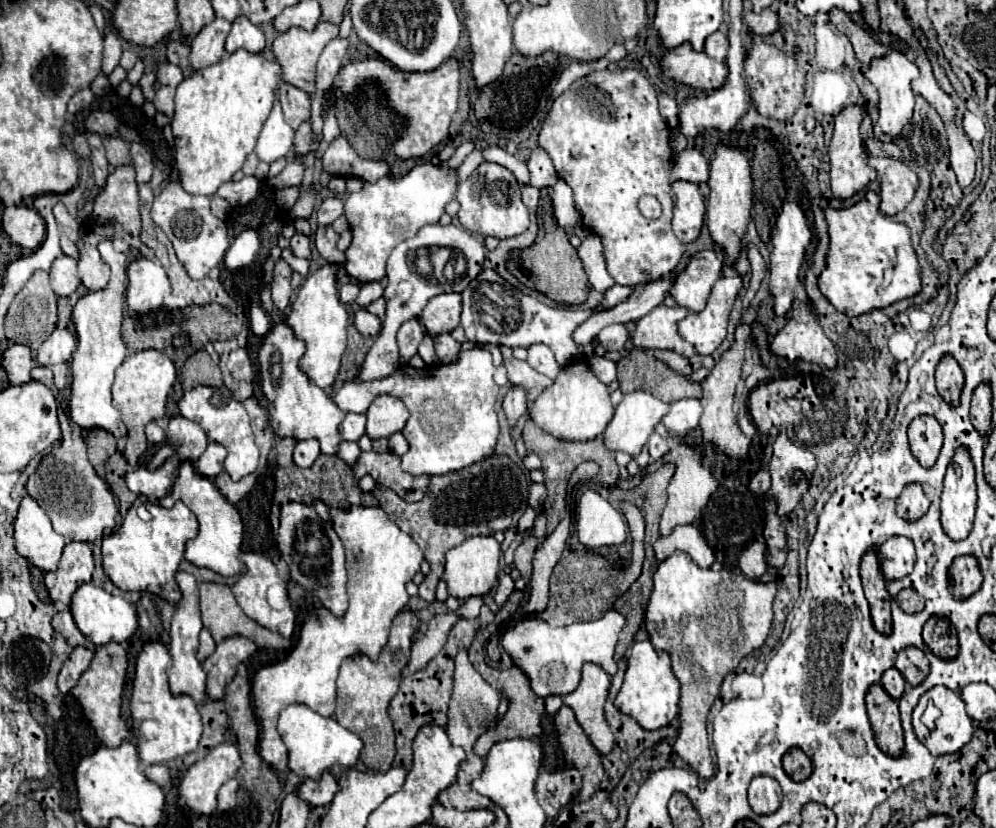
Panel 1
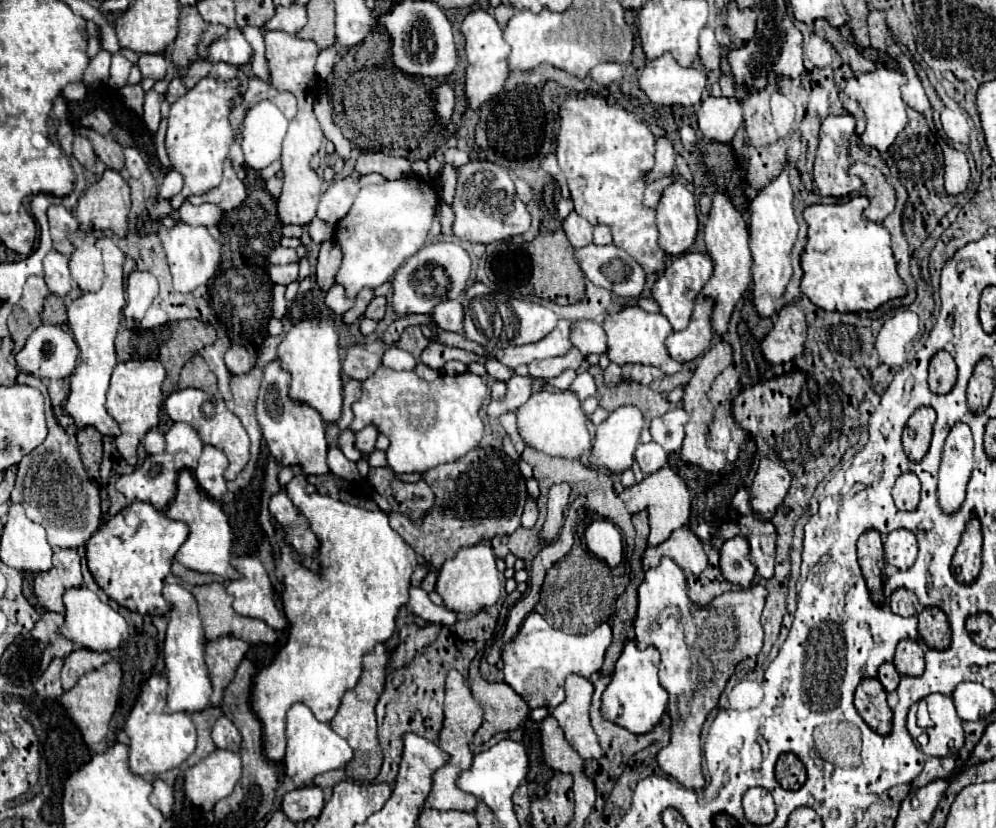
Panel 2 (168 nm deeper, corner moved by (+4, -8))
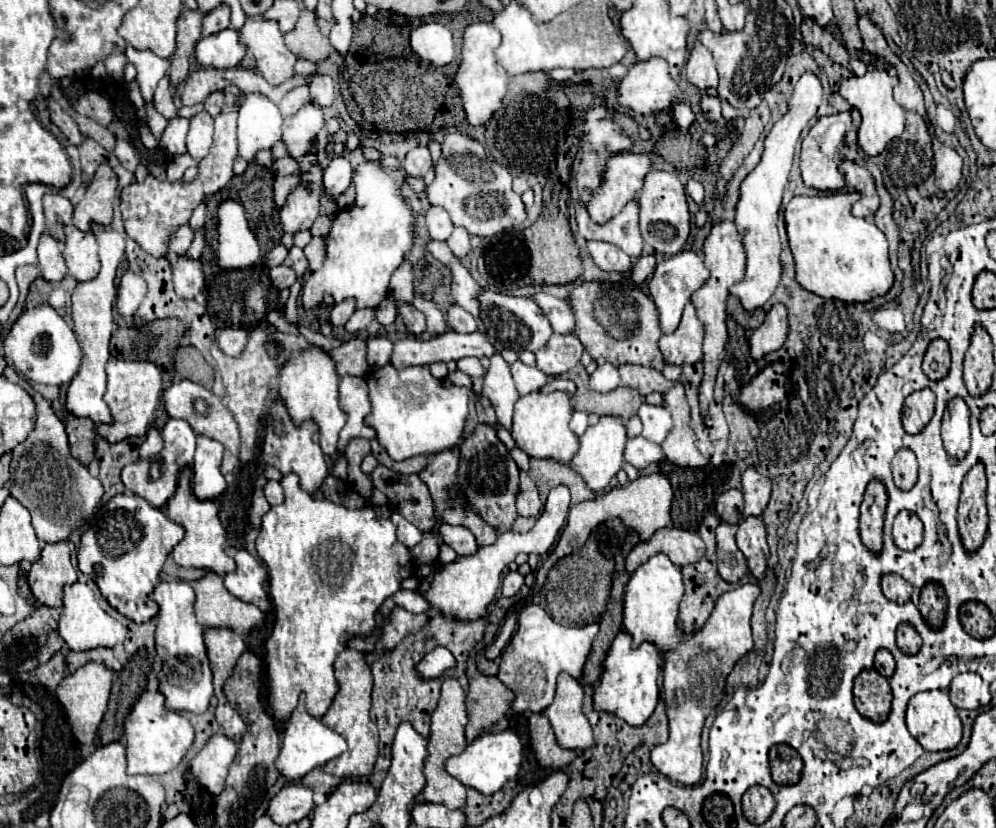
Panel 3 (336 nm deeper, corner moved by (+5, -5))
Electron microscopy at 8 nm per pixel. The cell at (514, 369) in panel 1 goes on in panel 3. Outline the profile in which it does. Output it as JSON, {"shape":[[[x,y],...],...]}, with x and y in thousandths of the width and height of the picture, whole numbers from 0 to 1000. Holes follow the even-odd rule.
{"shape":[[[418,357],[414,367],[416,367],[416,372],[420,372],[428,382],[428,391],[430,391],[430,401],[432,403],[442,406],[442,403],[446,403],[450,399],[450,391],[448,391],[446,379],[444,379],[440,367],[434,367],[434,365],[426,362],[424,357]]]}

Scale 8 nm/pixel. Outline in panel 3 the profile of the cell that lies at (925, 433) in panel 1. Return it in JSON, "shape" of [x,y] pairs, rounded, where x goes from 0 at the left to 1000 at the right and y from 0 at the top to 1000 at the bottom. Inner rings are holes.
{"shape":[[[922,471],[916,473],[908,486],[906,512],[912,524],[924,524],[930,517],[930,510],[938,502],[938,473],[936,471]]]}

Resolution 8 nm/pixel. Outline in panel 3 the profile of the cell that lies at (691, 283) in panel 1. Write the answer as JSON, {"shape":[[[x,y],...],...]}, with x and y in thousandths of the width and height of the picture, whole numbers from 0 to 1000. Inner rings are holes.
{"shape":[[[681,304],[677,309],[665,314],[659,321],[659,326],[651,341],[651,348],[653,348],[655,362],[661,372],[663,394],[665,394],[667,403],[675,403],[681,396],[681,389],[685,384],[685,374],[693,365],[695,353],[699,353],[703,345],[707,345],[711,336],[713,336],[713,329],[707,321],[707,312],[703,312],[699,304]]]}

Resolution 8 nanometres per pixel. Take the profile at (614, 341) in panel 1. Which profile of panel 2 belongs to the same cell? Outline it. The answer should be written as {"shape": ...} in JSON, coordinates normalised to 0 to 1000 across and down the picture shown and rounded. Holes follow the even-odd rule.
{"shape":[[[581,385],[575,388],[575,395],[571,400],[571,412],[585,426],[607,426],[609,424],[609,405],[605,402],[603,393],[597,388],[589,388],[589,385]]]}

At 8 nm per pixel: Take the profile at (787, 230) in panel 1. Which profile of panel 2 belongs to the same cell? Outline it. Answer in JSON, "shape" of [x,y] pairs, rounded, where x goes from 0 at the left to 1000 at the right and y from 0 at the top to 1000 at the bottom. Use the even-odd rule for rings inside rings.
{"shape":[[[790,199],[786,207],[772,219],[752,248],[752,298],[756,308],[756,368],[762,383],[774,383],[780,378],[788,347],[796,332],[794,327],[794,301],[800,289],[800,267],[796,257],[796,231],[790,216]]]}

